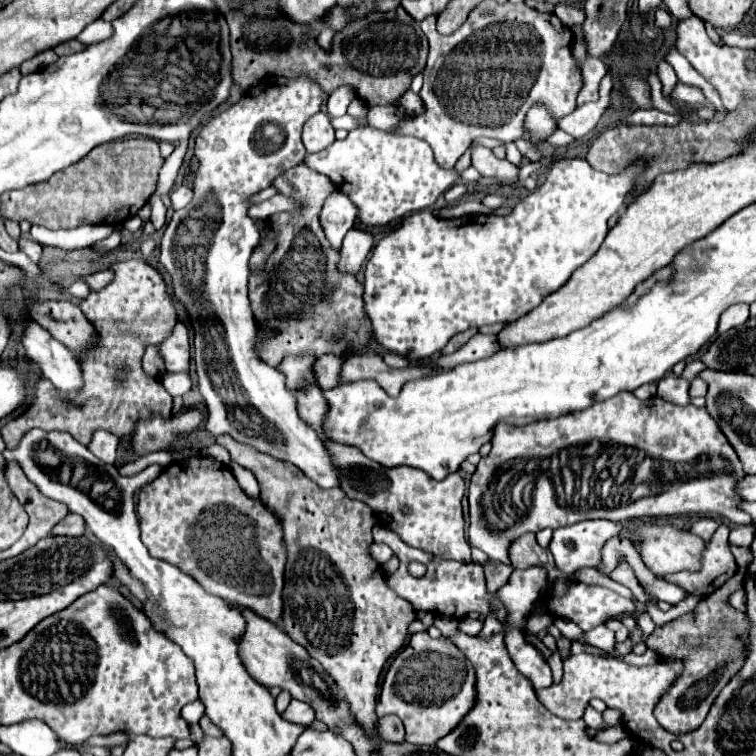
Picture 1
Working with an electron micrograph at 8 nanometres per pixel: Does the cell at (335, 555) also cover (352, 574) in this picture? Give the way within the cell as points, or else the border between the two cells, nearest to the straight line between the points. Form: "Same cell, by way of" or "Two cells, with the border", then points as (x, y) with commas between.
Same cell, by way of (342, 564)

